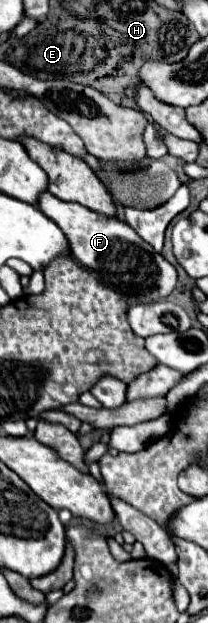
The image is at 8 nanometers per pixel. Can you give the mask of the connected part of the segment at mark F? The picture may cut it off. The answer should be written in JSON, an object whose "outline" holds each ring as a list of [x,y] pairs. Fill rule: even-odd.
{"outline":[[[43,193],[39,197],[39,209],[67,235],[73,257],[83,267],[95,271],[115,291],[121,291],[135,303],[153,303],[171,295],[177,283],[175,267],[149,243],[141,241],[141,237],[137,237],[137,233],[125,225],[125,221],[105,217],[79,203],[59,201],[51,193]]]}

